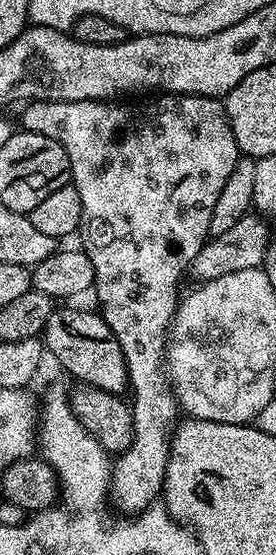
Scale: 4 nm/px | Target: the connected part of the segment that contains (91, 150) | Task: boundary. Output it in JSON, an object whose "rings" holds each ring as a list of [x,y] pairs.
{"rings":[[[159,95],[154,99],[147,99],[144,105],[127,105],[131,103],[116,103],[115,101],[31,101],[23,113],[22,128],[29,133],[40,133],[49,139],[59,141],[65,147],[65,155],[69,155],[71,168],[70,184],[74,185],[77,195],[81,195],[81,249],[87,253],[95,268],[93,294],[99,300],[98,308],[101,316],[113,332],[117,343],[121,343],[121,355],[125,355],[127,368],[127,384],[129,386],[129,404],[133,415],[133,439],[123,453],[114,458],[111,467],[111,488],[109,497],[128,514],[135,515],[154,504],[163,492],[163,480],[167,470],[167,460],[171,458],[171,435],[173,426],[180,420],[181,410],[175,391],[171,388],[171,380],[167,378],[165,358],[167,356],[167,334],[171,332],[171,320],[175,318],[175,309],[179,306],[179,280],[190,270],[193,259],[201,251],[209,237],[209,219],[213,216],[213,206],[221,195],[221,187],[229,180],[233,167],[237,167],[240,159],[239,148],[233,139],[231,122],[227,119],[227,110],[222,100],[213,97],[185,97],[182,95]]]}

